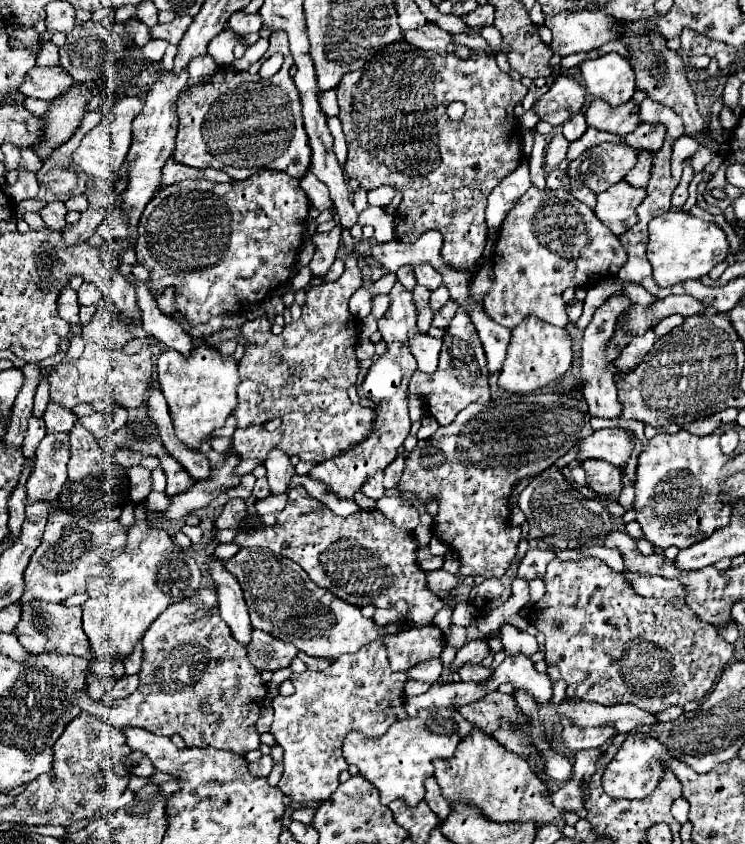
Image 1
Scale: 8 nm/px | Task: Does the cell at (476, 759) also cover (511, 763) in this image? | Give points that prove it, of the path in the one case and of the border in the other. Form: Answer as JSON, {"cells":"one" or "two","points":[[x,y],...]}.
{"cells":"one","points":[[489,771]]}

